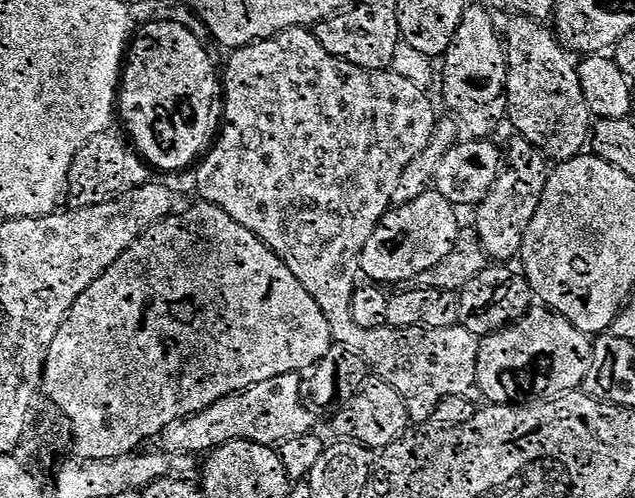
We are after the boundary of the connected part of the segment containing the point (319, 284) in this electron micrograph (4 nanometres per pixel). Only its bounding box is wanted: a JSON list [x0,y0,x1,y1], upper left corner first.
[194,27,481,426]

